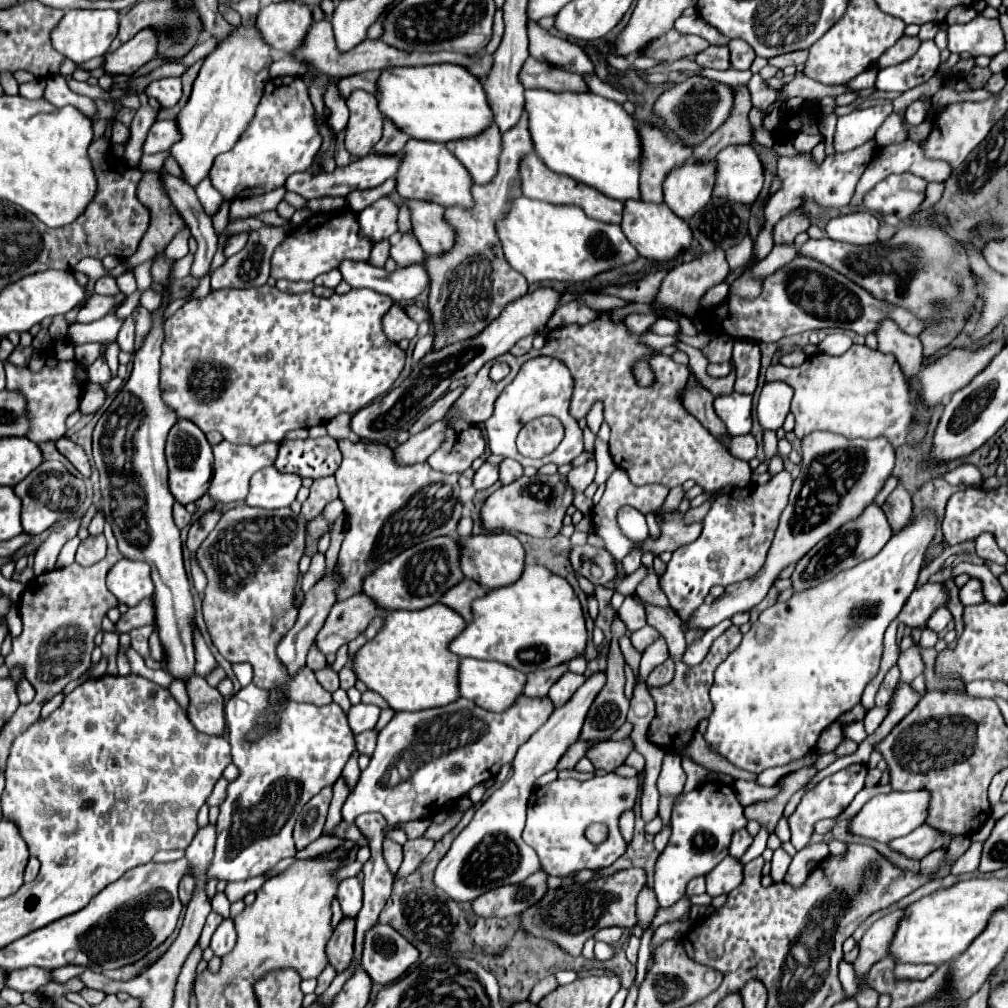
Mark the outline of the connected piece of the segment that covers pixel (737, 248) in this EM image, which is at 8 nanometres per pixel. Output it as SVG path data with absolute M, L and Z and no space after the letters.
M748 235L748 237L744 237L744 241L742 241L740 245L734 245L732 249L726 251L726 259L728 259L728 263L730 263L732 269L736 269L738 265L744 265L744 263L750 259L752 245L754 245L754 241L752 241L752 237Z

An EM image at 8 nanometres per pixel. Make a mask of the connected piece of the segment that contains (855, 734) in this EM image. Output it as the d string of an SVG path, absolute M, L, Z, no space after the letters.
M854 721L854 723L848 723L848 725L842 725L842 729L844 729L844 733L846 733L848 737L852 737L856 743L862 743L862 741L868 737L866 731L864 731L862 721Z

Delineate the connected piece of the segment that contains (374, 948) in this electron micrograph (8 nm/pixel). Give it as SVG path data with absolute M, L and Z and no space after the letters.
M376 923L364 935L360 965L374 983L380 985L394 983L416 959L418 959L418 949L410 945L390 925Z

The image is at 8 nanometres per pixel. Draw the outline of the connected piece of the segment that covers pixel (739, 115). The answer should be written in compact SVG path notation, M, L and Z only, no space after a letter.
M738 85L732 89L736 93L732 117L728 117L728 121L724 125L720 125L720 129L716 133L712 133L712 137L708 137L708 141L694 147L696 159L706 159L706 157L712 159L712 157L716 157L716 153L720 149L724 149L728 145L742 145L742 143L752 141L752 127L748 123L748 111L752 109L750 91L746 85Z

